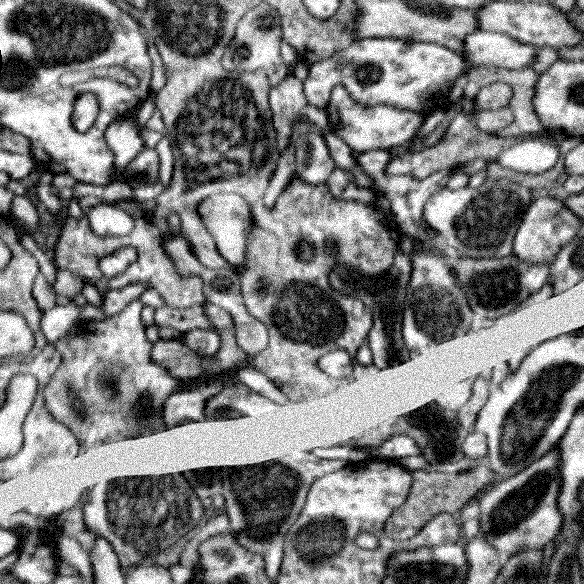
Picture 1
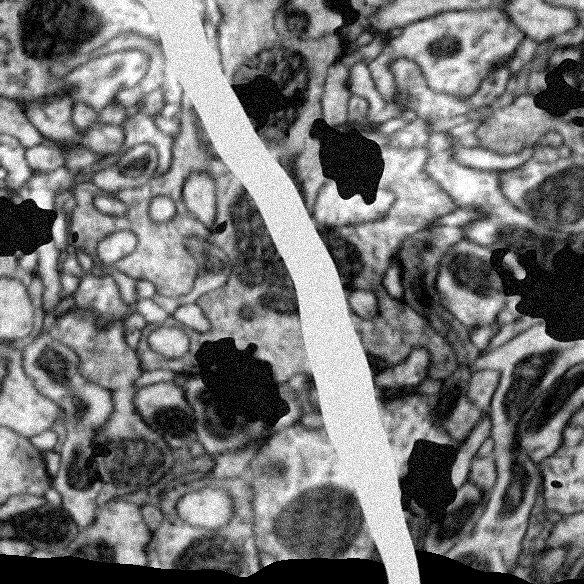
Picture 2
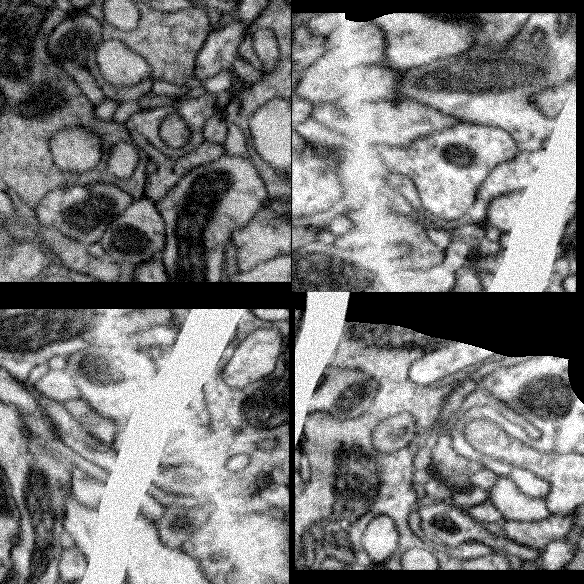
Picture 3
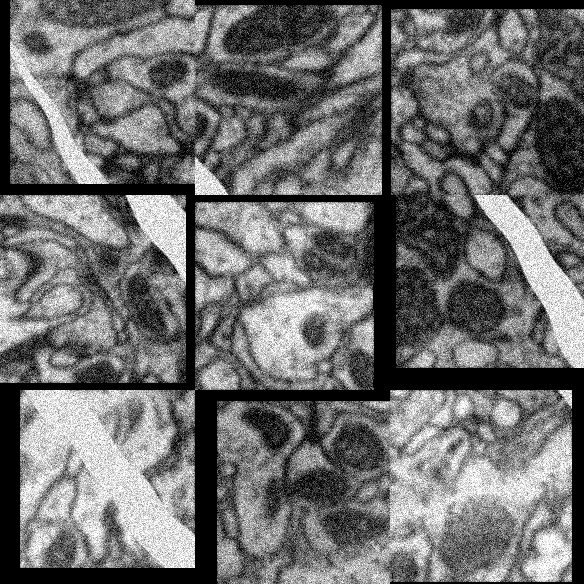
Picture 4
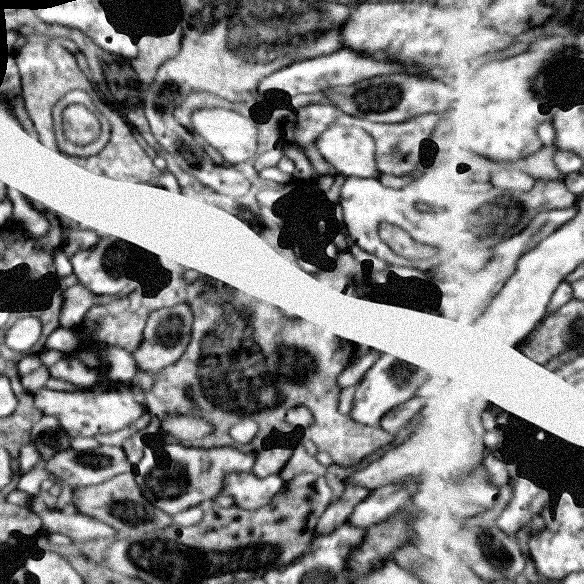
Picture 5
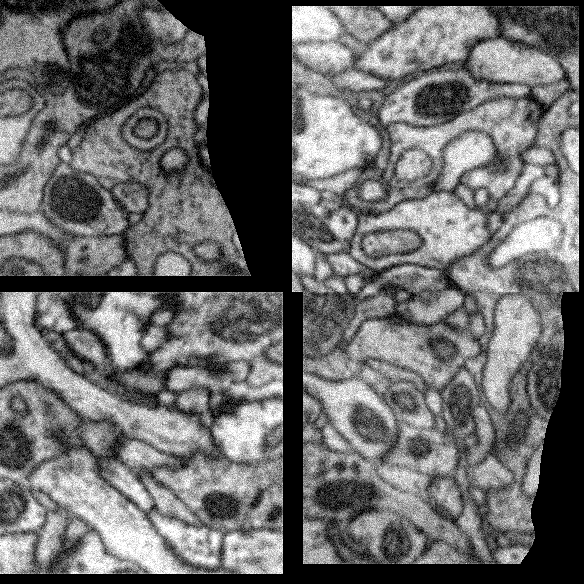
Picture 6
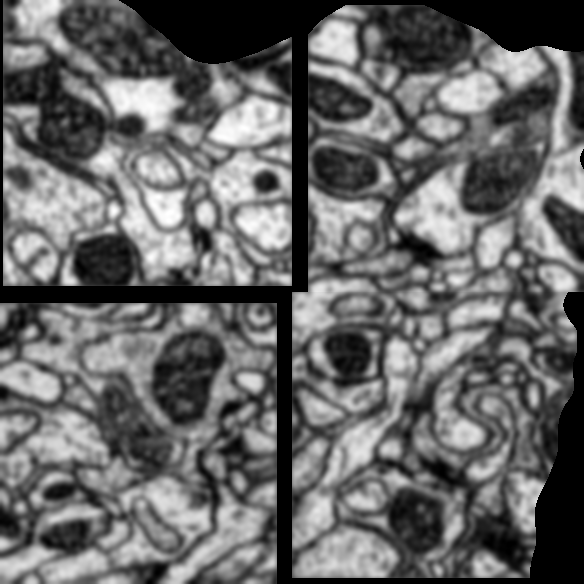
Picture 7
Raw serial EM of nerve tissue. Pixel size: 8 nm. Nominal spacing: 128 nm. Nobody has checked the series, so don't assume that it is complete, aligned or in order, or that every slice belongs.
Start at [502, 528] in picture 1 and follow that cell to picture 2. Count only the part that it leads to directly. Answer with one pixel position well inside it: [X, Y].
[541, 428]

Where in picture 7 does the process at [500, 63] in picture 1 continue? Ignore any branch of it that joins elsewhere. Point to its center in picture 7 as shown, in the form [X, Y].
[257, 122]

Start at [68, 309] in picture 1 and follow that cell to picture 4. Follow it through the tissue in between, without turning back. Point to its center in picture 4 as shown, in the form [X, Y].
[259, 437]

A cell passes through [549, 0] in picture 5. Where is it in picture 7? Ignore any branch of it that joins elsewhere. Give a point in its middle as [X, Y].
[438, 126]

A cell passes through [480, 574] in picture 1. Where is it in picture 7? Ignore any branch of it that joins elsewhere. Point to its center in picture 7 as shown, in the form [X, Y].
[423, 521]

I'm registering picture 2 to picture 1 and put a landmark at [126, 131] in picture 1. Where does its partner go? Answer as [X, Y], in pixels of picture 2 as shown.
[135, 112]

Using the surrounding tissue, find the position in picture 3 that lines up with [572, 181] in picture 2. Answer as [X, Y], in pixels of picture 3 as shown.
[318, 267]

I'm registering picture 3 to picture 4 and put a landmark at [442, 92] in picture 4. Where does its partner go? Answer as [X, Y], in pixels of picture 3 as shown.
[167, 42]

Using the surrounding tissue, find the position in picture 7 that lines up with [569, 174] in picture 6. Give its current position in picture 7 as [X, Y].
[198, 231]

